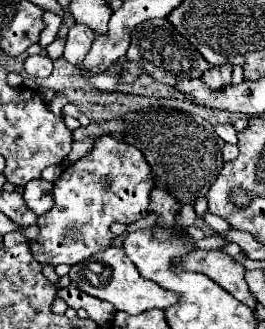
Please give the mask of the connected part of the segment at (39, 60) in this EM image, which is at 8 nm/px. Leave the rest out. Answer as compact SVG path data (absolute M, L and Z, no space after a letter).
M36 54L36 56L28 56L26 62L24 62L24 70L34 76L34 78L46 78L50 76L54 64L48 56L42 56L42 54Z

